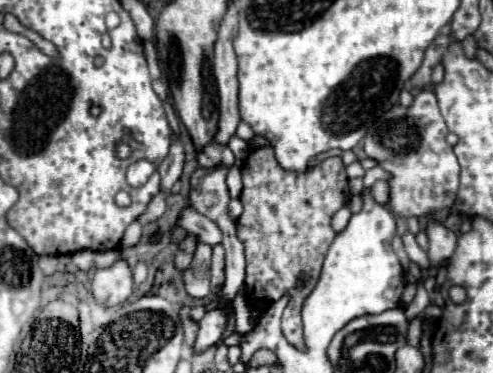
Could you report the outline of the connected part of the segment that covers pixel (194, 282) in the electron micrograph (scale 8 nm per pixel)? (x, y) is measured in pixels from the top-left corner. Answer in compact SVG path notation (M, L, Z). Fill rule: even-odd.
M199 241L193 263L183 273L185 289L195 299L205 297L211 291L211 287L209 287L209 265L211 265L211 245Z

